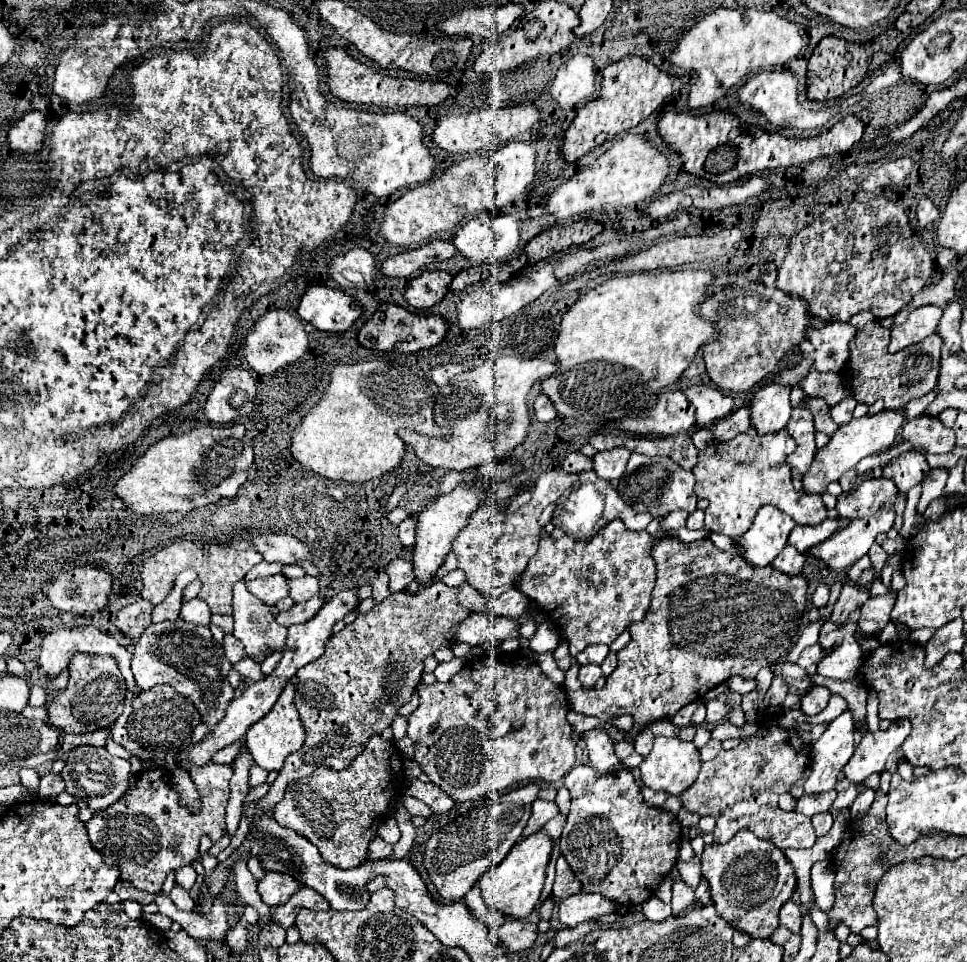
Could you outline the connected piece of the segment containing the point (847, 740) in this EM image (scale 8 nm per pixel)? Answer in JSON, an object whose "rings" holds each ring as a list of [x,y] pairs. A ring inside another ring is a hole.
{"rings":[[[846,709],[812,745],[812,773],[804,783],[804,793],[816,795],[832,791],[840,769],[852,757],[856,745],[858,735],[854,733],[852,711]]]}

